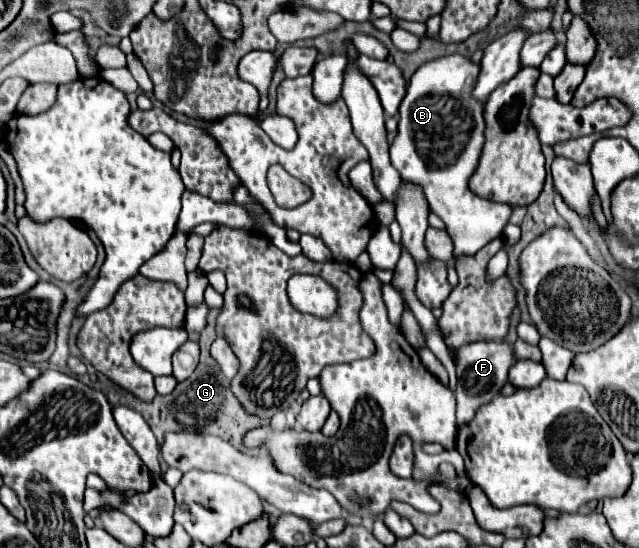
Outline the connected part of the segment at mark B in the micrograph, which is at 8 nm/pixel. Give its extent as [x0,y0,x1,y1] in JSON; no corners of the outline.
[391,53,513,257]

